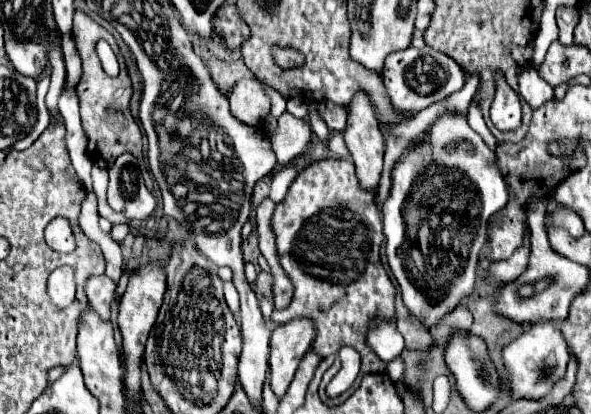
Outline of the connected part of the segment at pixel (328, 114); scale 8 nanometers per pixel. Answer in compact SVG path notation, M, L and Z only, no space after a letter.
M322 101L318 103L318 113L324 119L324 123L328 125L330 131L338 131L342 133L346 129L346 119L348 119L348 111L342 105L330 103L330 101Z

